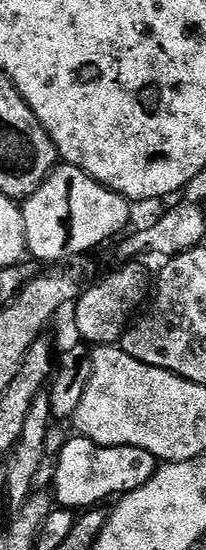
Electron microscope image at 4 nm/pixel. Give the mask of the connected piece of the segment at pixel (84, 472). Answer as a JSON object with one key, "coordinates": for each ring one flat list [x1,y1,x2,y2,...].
{"coordinates":[[73,435,60,449,60,458,56,461,56,474,52,477,52,489,54,501,61,510,83,511,99,506,100,501,111,502,119,499,126,493,138,491,156,473,158,462,150,451,142,451,142,447,110,447,99,445,91,439,81,435]]}

